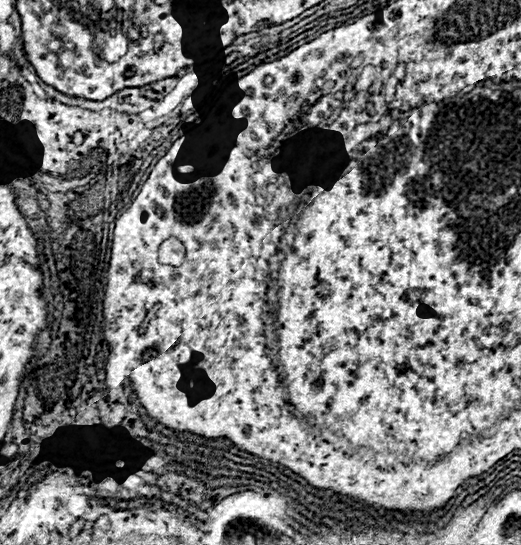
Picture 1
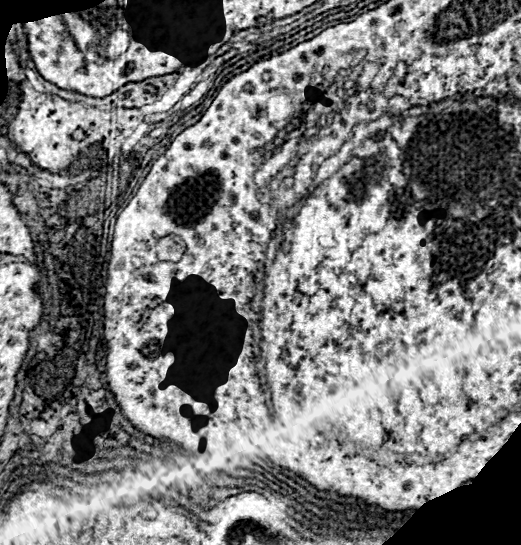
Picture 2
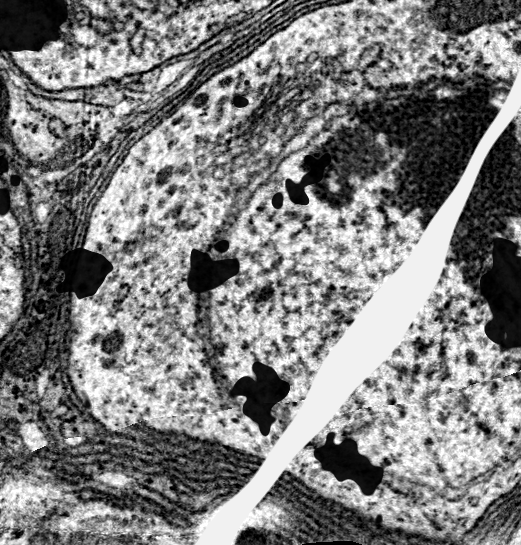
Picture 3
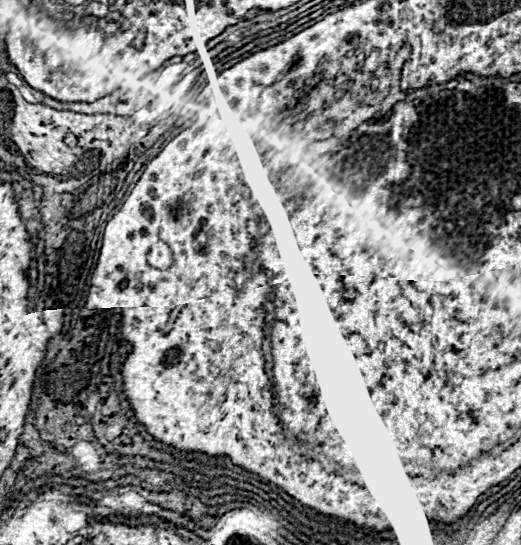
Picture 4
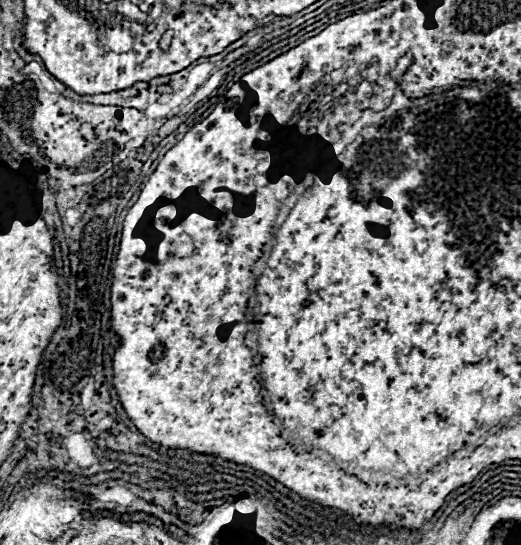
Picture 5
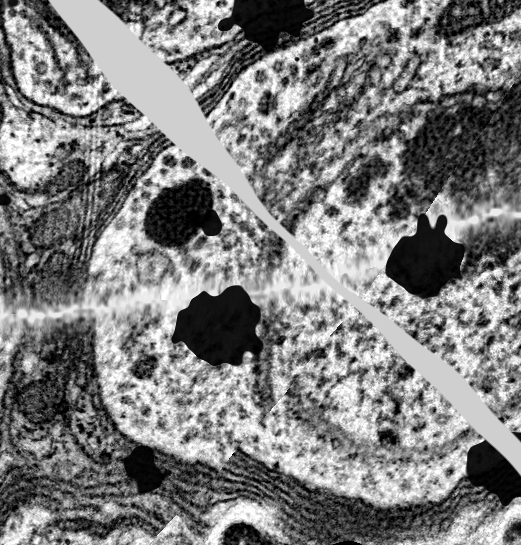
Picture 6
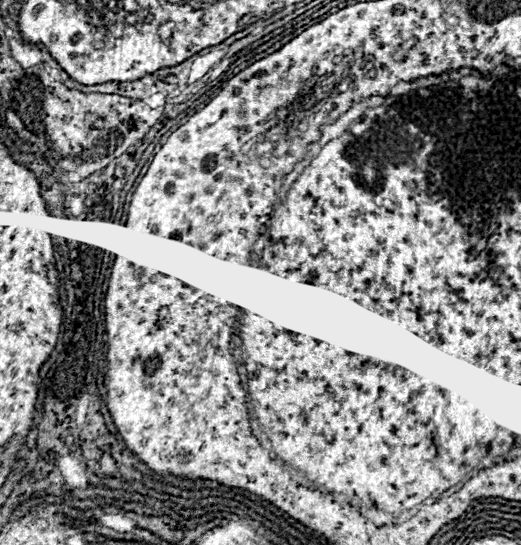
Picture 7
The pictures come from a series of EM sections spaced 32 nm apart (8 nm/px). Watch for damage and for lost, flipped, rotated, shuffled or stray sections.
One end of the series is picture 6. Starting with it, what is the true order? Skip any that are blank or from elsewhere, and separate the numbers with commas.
6, 2, 1, 4, 5, 3, 7

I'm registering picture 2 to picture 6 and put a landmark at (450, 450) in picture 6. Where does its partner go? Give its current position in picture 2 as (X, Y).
(450, 451)

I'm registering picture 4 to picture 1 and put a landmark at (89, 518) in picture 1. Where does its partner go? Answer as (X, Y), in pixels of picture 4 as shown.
(86, 534)

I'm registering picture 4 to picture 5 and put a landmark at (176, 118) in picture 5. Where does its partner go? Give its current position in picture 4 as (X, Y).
(162, 125)

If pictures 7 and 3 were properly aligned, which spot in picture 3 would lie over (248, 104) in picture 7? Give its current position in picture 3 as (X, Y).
(211, 114)

